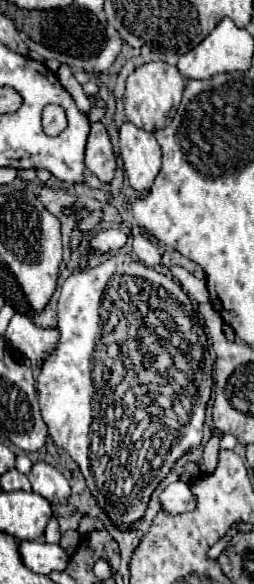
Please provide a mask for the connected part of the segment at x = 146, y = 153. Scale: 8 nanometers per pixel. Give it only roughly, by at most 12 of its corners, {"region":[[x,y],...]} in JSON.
{"region":[[127,121],[119,151],[131,187],[149,191],[161,169],[155,135]]}

